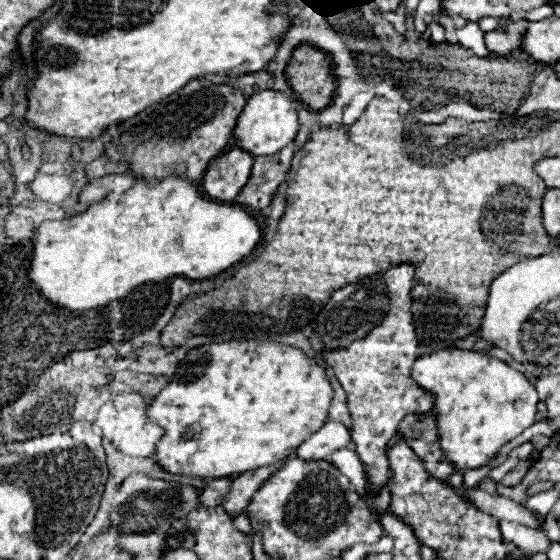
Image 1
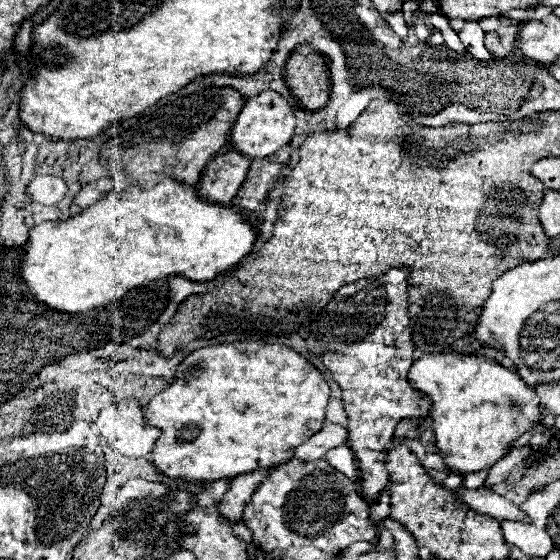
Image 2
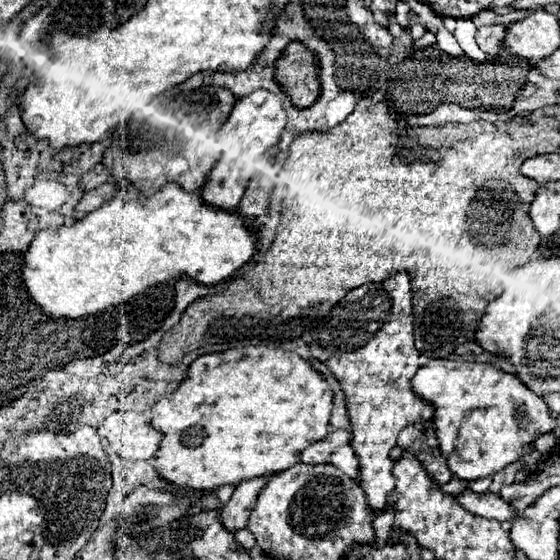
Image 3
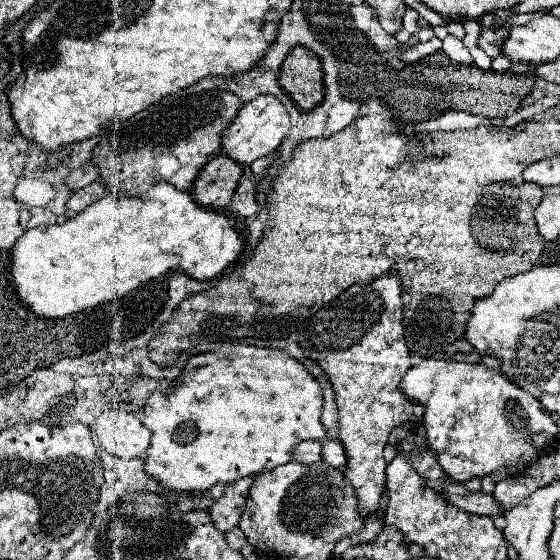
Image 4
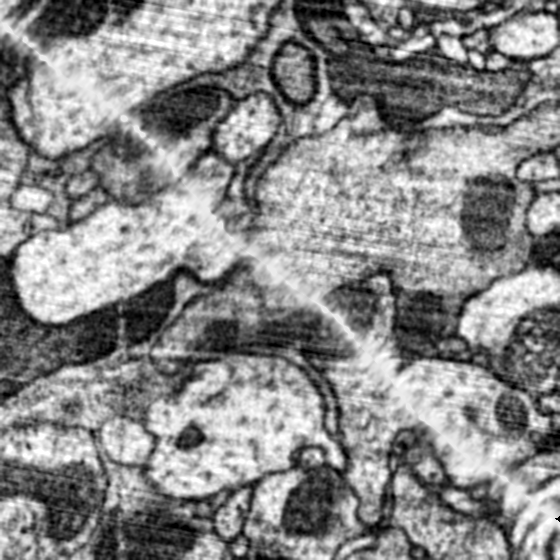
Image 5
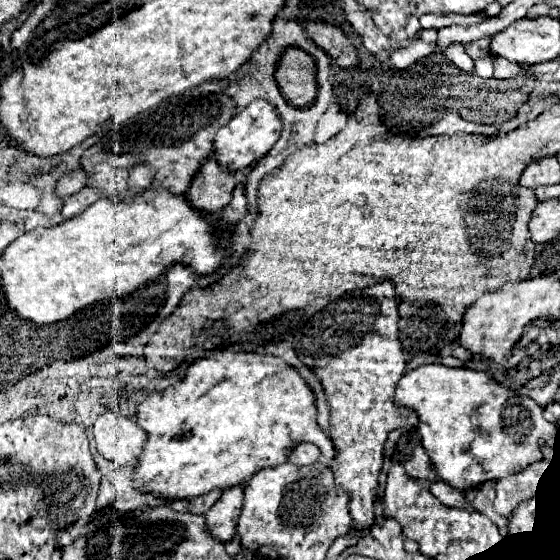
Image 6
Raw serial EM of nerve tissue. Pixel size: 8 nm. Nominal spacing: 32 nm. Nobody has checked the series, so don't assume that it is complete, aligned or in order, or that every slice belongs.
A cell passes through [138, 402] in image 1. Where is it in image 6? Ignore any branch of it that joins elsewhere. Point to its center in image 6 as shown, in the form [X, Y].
[117, 439]

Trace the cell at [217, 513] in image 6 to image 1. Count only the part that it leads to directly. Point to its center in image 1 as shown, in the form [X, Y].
[245, 487]

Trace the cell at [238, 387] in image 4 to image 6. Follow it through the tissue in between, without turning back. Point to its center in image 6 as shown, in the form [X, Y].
[236, 414]

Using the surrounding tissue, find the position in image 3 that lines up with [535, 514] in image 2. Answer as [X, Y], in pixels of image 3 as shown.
[542, 517]

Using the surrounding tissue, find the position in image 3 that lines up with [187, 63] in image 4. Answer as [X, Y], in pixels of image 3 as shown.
[180, 60]

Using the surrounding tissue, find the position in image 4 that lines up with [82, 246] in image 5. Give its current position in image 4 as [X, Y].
[77, 241]

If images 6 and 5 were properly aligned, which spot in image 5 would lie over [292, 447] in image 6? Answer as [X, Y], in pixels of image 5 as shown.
[297, 452]

